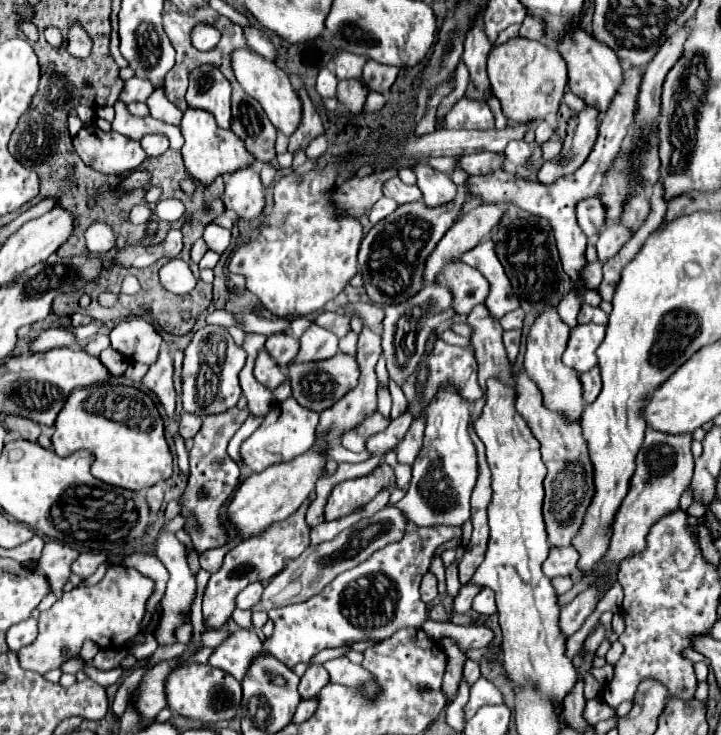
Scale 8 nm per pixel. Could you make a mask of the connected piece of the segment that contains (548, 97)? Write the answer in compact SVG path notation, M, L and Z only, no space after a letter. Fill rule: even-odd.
M513 37L503 45L495 45L487 57L487 75L493 95L501 101L503 113L517 123L539 121L547 113L555 113L567 85L567 65L559 51L525 37Z

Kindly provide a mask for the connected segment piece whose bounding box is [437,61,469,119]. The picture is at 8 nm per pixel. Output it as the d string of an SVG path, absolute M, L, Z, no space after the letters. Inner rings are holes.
M459 61L459 67L457 67L457 75L455 75L455 89L441 101L439 109L437 109L437 119L445 117L445 113L451 109L453 103L457 103L457 99L461 99L465 95L465 89L467 89L467 79L469 73L467 73L467 67L463 65L463 61Z

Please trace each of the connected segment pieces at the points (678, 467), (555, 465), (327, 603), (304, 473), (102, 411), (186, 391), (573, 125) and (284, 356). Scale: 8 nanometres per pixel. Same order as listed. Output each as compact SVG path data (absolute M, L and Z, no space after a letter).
M647 427L645 441L637 455L637 469L631 477L629 493L615 515L611 545L603 561L609 561L613 567L619 567L619 563L629 555L643 551L649 527L663 515L679 507L679 497L689 485L691 475L693 475L691 433L683 433L681 437L669 437L669 433L653 433L653 429Z
M525 371L517 377L517 403L515 409L521 417L527 417L527 425L535 439L541 443L541 457L547 467L545 477L545 503L543 503L543 517L549 533L549 543L555 547L571 545L571 539L577 535L583 515L591 503L595 493L593 487L593 467L587 455L585 439L581 437L579 423L565 423L559 413L553 413L543 407L541 393L537 391L535 383L527 377Z
M407 523L407 533L399 543L375 551L357 569L341 573L313 599L269 611L275 631L265 639L265 649L287 667L293 667L295 663L309 663L323 649L357 641L383 641L403 627L421 627L427 621L427 607L419 599L419 583L429 571L435 549L457 535L461 535L461 529L423 529Z
M317 437L309 453L297 455L293 457L293 461L277 463L261 473L247 477L235 491L233 501L229 503L229 519L237 525L243 539L261 533L271 523L283 521L289 515L293 515L301 507L301 503L309 497L309 493L315 489L315 483L327 475L325 465L327 465L327 443Z
M99 383L73 391L55 421L51 441L61 457L77 449L91 451L95 455L93 477L123 489L149 489L173 475L173 455L165 441L163 417L153 399L135 387Z
M205 325L197 329L189 347L185 349L185 361L181 371L183 411L205 417L205 415L223 413L235 407L241 395L239 371L245 365L245 359L247 359L247 353L233 341L227 329L217 325Z
M585 105L581 113L573 115L567 121L567 137L563 141L561 153L551 161L545 161L539 169L541 183L553 183L563 175L575 173L581 163L585 163L585 157L589 157L593 149L593 141L597 141L597 117L599 111L595 111L591 105Z
M281 333L281 335L271 335L265 343L265 351L277 361L281 369L285 369L297 355L299 351L299 341L291 333Z

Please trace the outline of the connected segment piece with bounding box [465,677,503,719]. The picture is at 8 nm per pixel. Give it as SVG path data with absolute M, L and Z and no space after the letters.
M483 677L473 685L471 691L473 691L473 697L469 697L469 703L465 705L467 719L471 719L477 713L477 709L481 709L483 705L503 705L501 691Z

